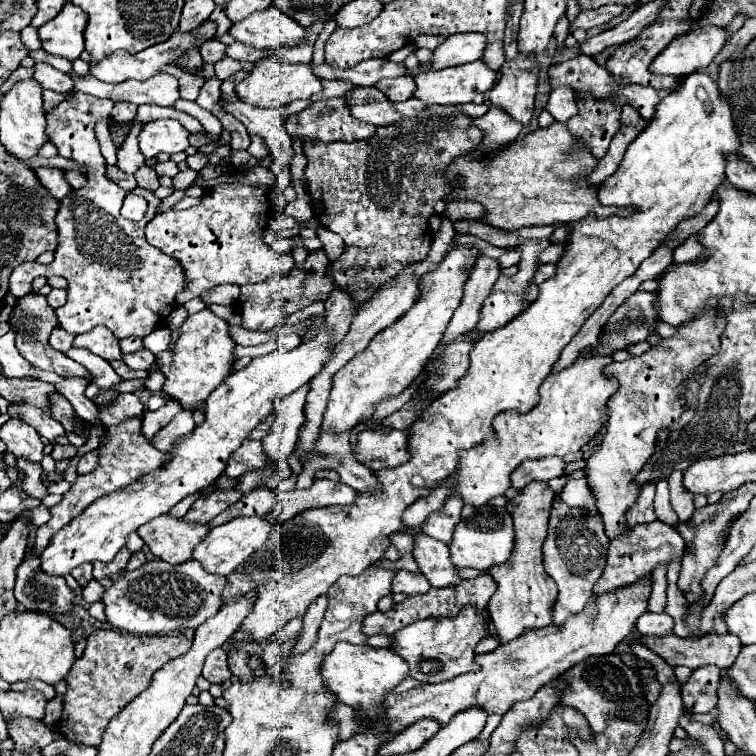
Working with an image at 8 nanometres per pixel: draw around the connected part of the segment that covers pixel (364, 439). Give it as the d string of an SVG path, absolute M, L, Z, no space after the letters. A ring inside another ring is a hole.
M361 431L355 443L355 459L377 471L381 467L399 467L409 461L405 431Z

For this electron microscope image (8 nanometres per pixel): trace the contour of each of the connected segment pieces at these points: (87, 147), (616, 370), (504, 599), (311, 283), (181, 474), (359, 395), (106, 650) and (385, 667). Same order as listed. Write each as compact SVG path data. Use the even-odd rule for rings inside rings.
M75 93L69 101L63 101L47 115L45 133L47 133L49 143L53 143L57 147L61 157L73 159L77 165L85 167L87 183L81 189L73 189L61 201L61 205L57 209L55 225L57 225L59 245L55 249L55 259L49 265L41 265L36 261L21 263L9 277L9 293L13 297L21 299L33 291L31 283L35 277L61 275L69 281L67 303L57 309L59 325L65 331L79 335L79 333L91 331L97 325L105 325L107 329L113 331L113 335L117 339L131 337L131 335L145 337L155 329L155 325L159 325L173 313L173 309L177 307L175 295L177 295L177 291L181 291L181 287L185 287L185 279L183 279L183 271L181 271L181 265L177 263L177 259L169 259L169 255L161 255L161 251L151 247L143 235L145 225L155 215L155 209L159 207L161 201L149 191L149 213L145 213L145 219L141 219L141 221L129 221L119 213L121 203L127 193L123 189L119 189L111 179L107 179L105 167L103 167L103 155L99 151L99 143L97 143L97 137L93 131L95 121L109 121L111 109L113 109L111 99L97 99L93 95L77 95Z
M709 299L701 317L677 327L675 335L661 339L659 345L651 347L641 357L629 357L621 363L613 361L605 367L605 373L615 375L621 387L615 398L607 402L609 415L605 423L605 439L599 451L587 459L585 477L593 497L597 499L597 509L603 517L609 539L627 533L629 525L625 521L625 513L633 507L641 493L635 477L653 455L657 433L683 415L681 385L701 363L719 351L719 337L723 329L725 315L719 309L717 299Z
M529 483L505 505L505 509L511 513L515 527L515 547L505 563L493 565L489 569L489 575L497 583L497 591L493 593L487 609L489 615L493 617L501 643L509 643L511 639L523 635L525 631L551 625L553 621L551 609L553 601L557 599L557 585L543 569L543 551L541 551L541 545L547 537L547 521L553 499L555 493L549 489L547 483Z
M311 251L305 262L301 265L295 264L287 275L275 275L275 277L269 277L267 281L239 287L241 295L237 299L237 309L243 319L241 325L249 331L273 331L291 313L301 311L315 301L325 301L333 291L333 283L329 281L327 267L329 267L329 261L325 251Z
M317 335L317 339L303 343L293 351L281 353L275 349L265 357L257 357L243 371L229 375L205 399L205 421L173 445L173 451L169 451L169 463L91 503L51 539L51 545L41 553L41 569L47 575L67 575L81 563L109 561L125 545L129 533L137 531L147 521L169 513L171 507L187 495L213 485L225 471L229 455L247 439L249 431L273 411L273 399L285 397L309 383L321 371L331 353L333 349L327 345L327 335Z
M457 247L447 253L437 269L421 277L421 297L413 307L401 315L391 327L375 335L369 347L357 353L345 367L341 367L333 377L333 389L327 403L327 411L321 423L323 431L349 431L369 415L377 401L399 395L411 381L423 371L431 353L441 341L445 327L453 311L461 305L463 285L473 269L471 259L479 255L477 247Z
M99 629L93 631L87 637L87 647L83 651L83 657L73 663L67 681L67 693L63 695L63 715L59 721L59 735L75 741L79 745L87 747L97 747L101 743L101 735L109 721L125 707L129 705L139 693L143 693L149 687L149 681L153 673L163 667L167 661L185 655L191 649L191 641L185 637L173 637L173 635L131 635L131 633L121 633L115 629Z
M339 641L329 655L323 657L321 663L321 675L323 685L337 695L343 703L349 703L351 707L357 707L359 713L367 719L369 725L385 723L385 717L381 715L381 701L397 683L401 683L407 677L407 663L391 649L375 649L369 645L349 645L345 641Z

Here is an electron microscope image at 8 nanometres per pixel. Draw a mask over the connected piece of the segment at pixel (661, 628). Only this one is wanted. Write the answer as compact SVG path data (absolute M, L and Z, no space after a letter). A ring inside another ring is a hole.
M643 613L637 619L637 631L641 635L669 635L673 633L673 619L667 613Z

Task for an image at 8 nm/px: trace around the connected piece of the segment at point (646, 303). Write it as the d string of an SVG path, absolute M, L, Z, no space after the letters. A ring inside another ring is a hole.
M635 291L623 305L617 307L607 325L601 329L599 343L593 345L593 353L613 355L617 349L627 349L631 343L645 341L647 335L655 333L657 319L655 295Z

